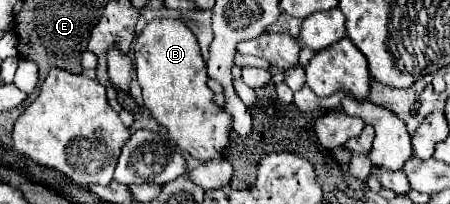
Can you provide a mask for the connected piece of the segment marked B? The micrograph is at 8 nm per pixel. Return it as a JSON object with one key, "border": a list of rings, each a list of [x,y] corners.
{"border":[[[153,19],[135,39],[133,51],[137,59],[137,81],[151,117],[167,129],[167,135],[181,151],[197,161],[207,163],[221,159],[229,147],[233,117],[213,101],[213,91],[207,85],[205,61],[191,29],[177,19]]]}

